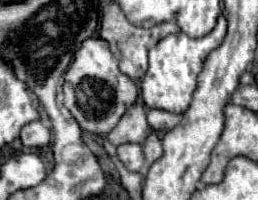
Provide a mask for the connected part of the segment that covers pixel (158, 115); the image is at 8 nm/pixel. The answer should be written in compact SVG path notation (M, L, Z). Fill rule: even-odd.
M149 110L147 114L147 120L149 120L149 126L153 132L169 132L171 128L175 128L181 120L179 114L169 114L165 110Z

